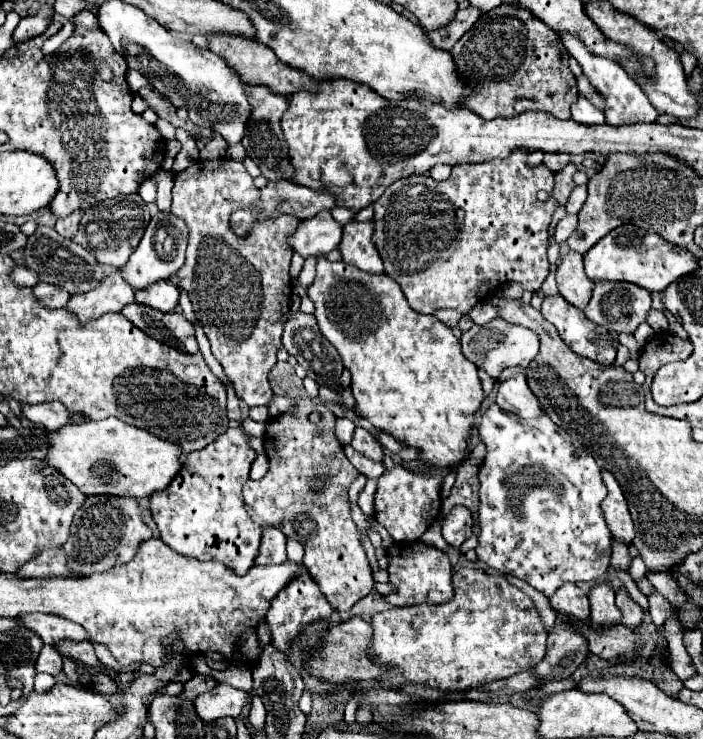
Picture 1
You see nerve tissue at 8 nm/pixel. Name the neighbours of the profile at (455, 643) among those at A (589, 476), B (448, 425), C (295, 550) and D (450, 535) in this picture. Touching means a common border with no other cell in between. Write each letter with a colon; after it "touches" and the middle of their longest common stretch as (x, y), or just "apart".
A: touches (500, 573)
B: apart
C: apart
D: apart

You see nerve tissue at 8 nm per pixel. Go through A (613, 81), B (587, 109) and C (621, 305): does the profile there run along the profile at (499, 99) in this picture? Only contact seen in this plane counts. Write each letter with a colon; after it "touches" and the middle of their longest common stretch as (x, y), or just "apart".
A: touches (563, 45)
B: touches (570, 106)
C: apart

